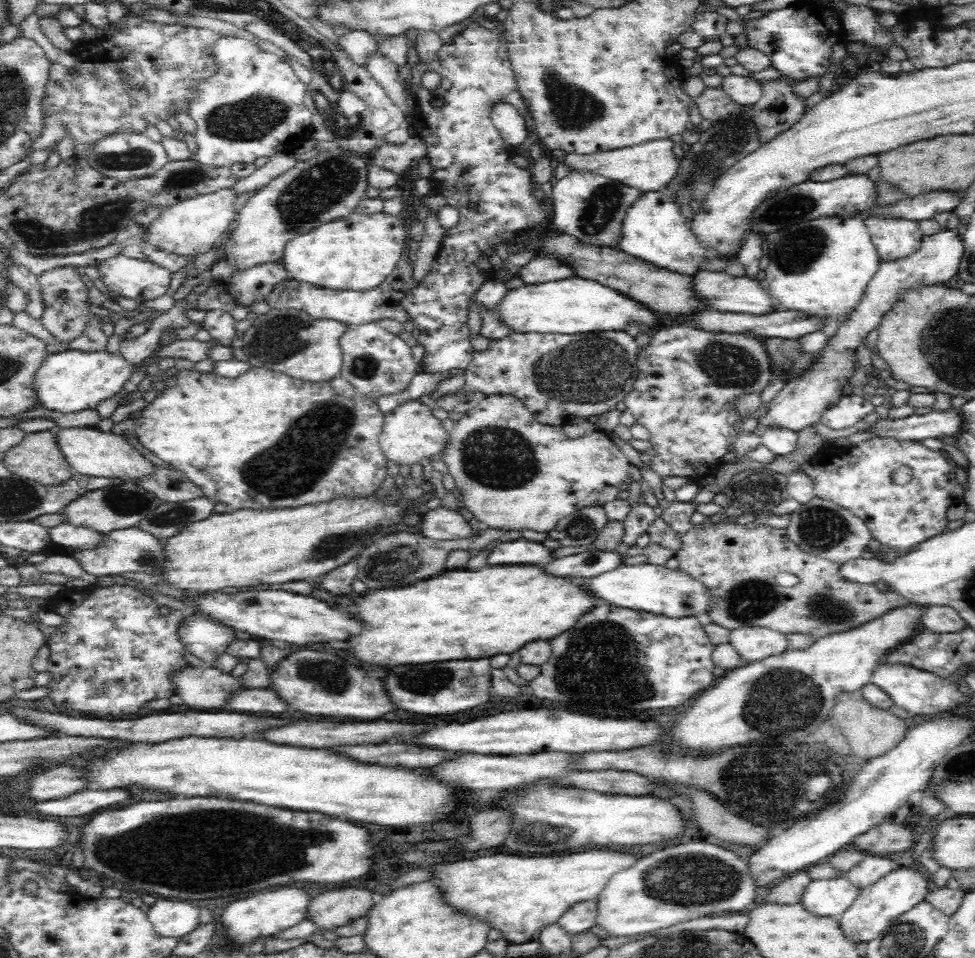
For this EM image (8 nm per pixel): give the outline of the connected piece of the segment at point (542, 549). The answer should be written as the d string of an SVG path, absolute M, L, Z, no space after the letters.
M514 540L514 542L502 542L498 548L492 548L492 554L488 554L488 562L494 566L508 566L508 564L532 564L538 566L544 560L552 558L552 549L546 548L541 542L529 540Z

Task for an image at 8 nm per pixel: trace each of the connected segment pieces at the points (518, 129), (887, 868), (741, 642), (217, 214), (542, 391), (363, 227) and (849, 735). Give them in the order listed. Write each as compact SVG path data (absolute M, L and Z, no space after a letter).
M502 103L492 108L492 123L510 146L522 144L528 136L524 118L511 105Z
M868 856L861 860L854 868L846 872L848 880L859 889L876 882L882 875L888 874L900 865L891 858L880 858L880 856Z
M742 626L730 632L729 642L746 662L782 654L787 649L784 633L756 626Z
M222 187L210 191L210 194L198 194L194 198L182 199L182 202L175 203L170 208L165 208L160 218L152 224L146 244L154 244L164 251L176 253L184 258L206 254L216 244L216 240L228 230L228 226L237 220L239 208L236 200L238 200L238 196L240 194L236 194L233 187Z
M624 330L621 332L590 332L583 334L522 334L516 331L510 337L500 341L492 341L490 348L475 351L468 366L462 371L464 386L462 393L484 391L490 395L514 395L520 399L530 414L545 425L563 425L572 417L587 418L600 416L608 410L616 409L616 404L622 402L630 394L638 382L638 355L640 343Z
M352 212L296 236L284 247L284 267L289 277L327 289L370 290L384 283L406 252L407 229L398 216Z
M862 690L839 697L832 710L831 721L837 724L841 733L847 738L854 754L864 760L883 756L887 751L894 749L908 730L902 718L894 716L888 709L878 709L866 702Z

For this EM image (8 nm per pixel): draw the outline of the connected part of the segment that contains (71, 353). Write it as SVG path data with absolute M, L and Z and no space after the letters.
M59 350L48 355L42 366L38 368L36 386L34 386L38 391L37 406L63 413L96 408L101 400L124 394L122 386L128 382L132 372L135 372L135 366L134 363L126 360L120 351Z

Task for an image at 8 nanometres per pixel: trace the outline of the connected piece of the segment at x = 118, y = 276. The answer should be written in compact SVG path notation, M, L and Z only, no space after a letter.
M112 256L98 262L99 279L118 296L144 303L164 296L170 288L171 272L154 262Z

